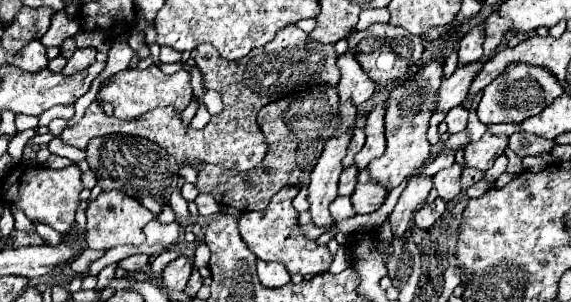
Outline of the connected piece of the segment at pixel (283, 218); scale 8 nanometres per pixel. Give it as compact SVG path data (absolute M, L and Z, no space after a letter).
M284 186L272 200L270 204L260 210L260 212L244 212L240 218L240 236L246 242L246 246L256 254L260 260L278 260L286 264L290 274L322 274L328 272L332 254L328 246L318 244L316 240L310 240L302 234L298 226L298 212L292 206L294 196L298 194L298 186Z

